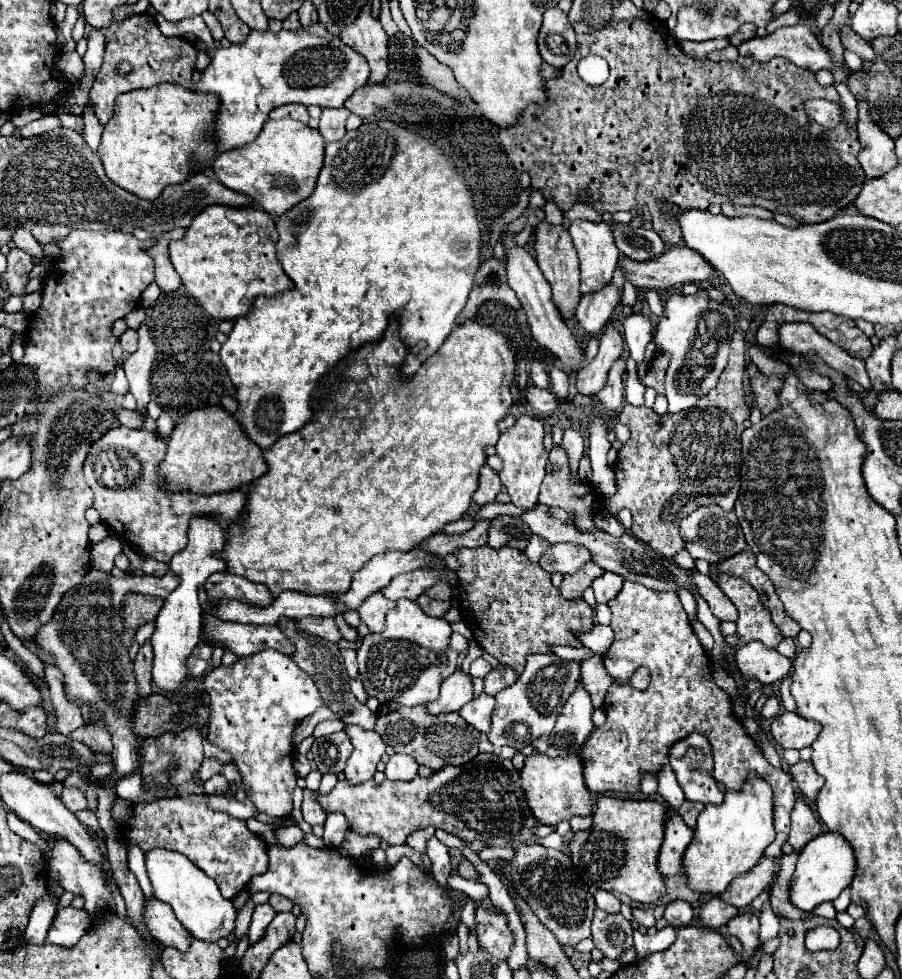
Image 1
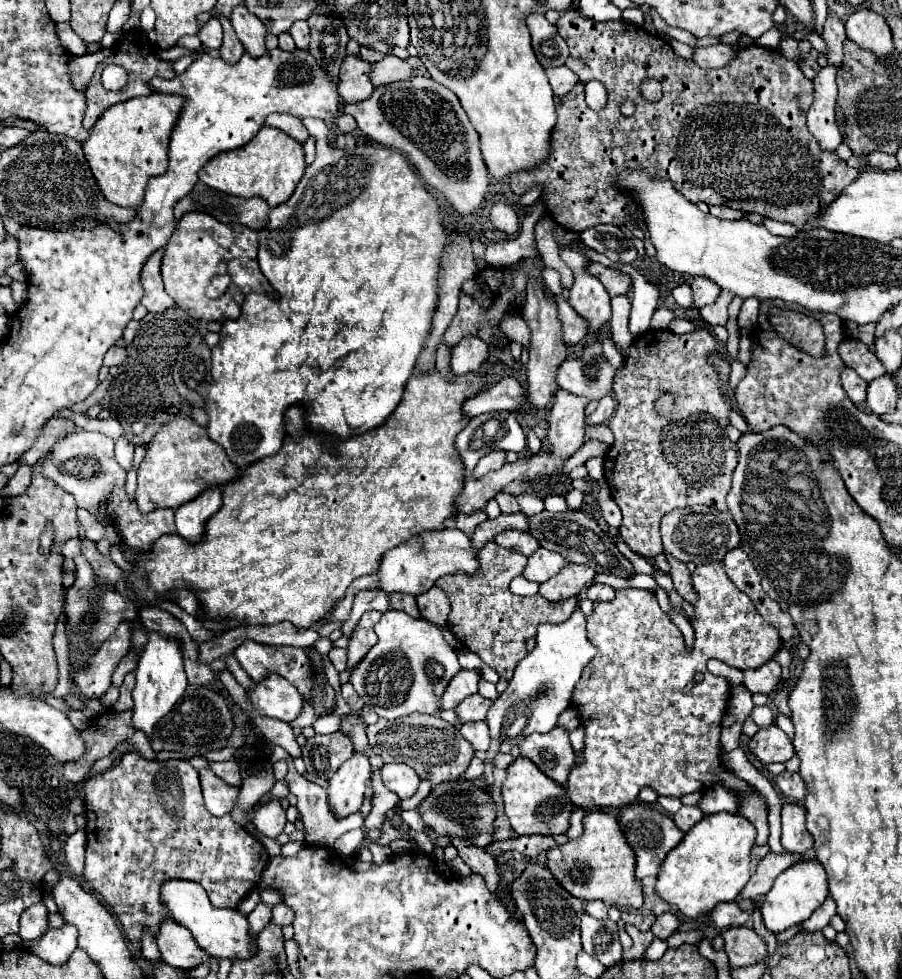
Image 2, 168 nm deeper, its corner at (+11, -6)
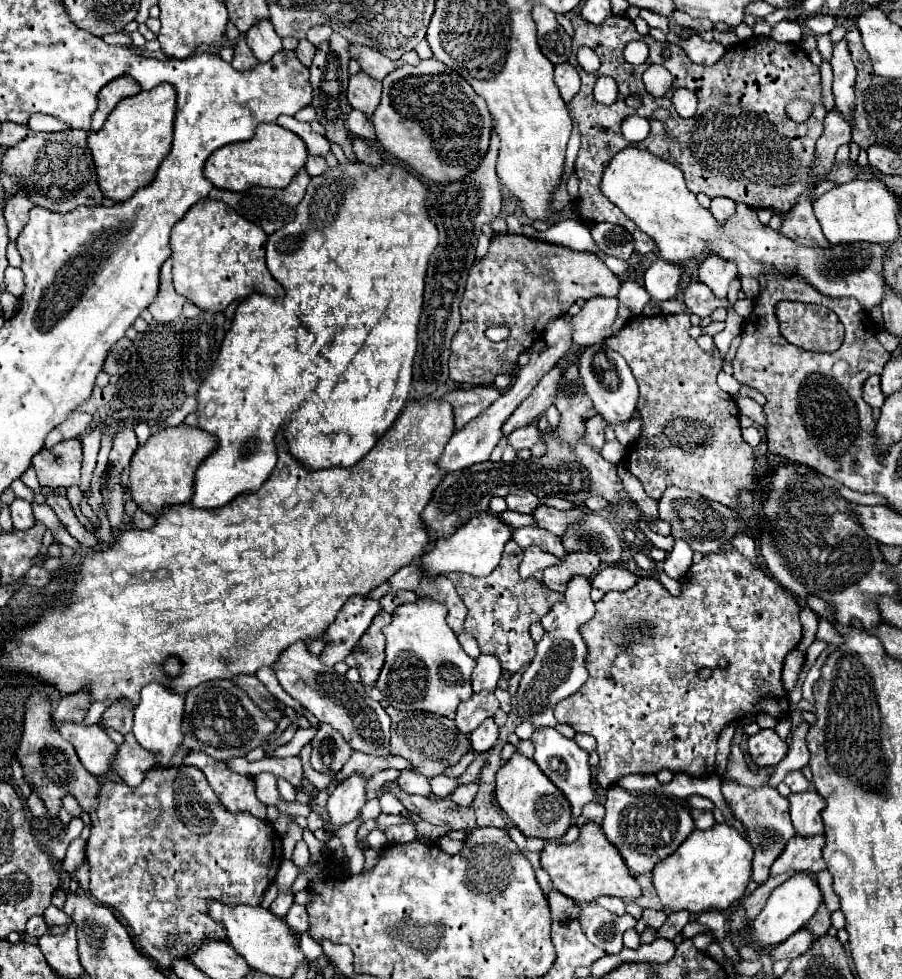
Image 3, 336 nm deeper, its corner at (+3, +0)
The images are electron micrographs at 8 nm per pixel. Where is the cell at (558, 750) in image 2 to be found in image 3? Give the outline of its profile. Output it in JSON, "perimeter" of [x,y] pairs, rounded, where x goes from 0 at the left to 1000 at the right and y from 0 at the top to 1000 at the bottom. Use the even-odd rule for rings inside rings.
{"perimeter":[[[594,744],[588,758],[592,760],[592,778],[627,811],[627,815],[632,817],[632,823],[634,823],[634,834],[641,836],[645,823],[659,817],[652,768],[645,766],[636,756],[625,754],[614,744]]]}

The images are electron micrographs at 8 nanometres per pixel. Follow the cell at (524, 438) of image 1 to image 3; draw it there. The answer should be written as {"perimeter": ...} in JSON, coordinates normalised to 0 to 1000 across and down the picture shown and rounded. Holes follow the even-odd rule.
{"perimeter":[[[565,503],[559,511],[565,521],[570,521],[570,523],[574,521],[575,524],[581,525],[590,525],[601,515],[598,509],[588,503],[574,503],[574,505]]]}

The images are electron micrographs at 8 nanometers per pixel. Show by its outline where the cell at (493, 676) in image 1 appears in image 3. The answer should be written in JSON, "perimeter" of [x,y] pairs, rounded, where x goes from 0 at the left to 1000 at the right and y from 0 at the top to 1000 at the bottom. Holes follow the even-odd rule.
{"perimeter":[[[530,707],[523,709],[517,717],[512,717],[506,725],[506,742],[514,748],[521,750],[525,744],[530,744],[539,733],[545,733],[550,725],[554,723],[550,711],[545,707]]]}

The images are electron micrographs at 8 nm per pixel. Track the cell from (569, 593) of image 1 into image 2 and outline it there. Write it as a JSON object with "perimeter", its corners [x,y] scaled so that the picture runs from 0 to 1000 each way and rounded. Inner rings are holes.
{"perimeter":[[[632,574],[616,588],[599,597],[599,609],[603,609],[610,615],[641,609],[643,603],[659,592],[659,588],[661,588],[659,580]]]}

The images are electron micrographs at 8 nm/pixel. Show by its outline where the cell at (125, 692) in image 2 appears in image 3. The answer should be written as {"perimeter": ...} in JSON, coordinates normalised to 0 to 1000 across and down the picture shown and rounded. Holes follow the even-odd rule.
{"perimeter":[[[133,713],[133,717],[126,717],[113,729],[113,737],[135,750],[142,750],[146,746],[146,727],[149,727],[149,721],[140,713]]]}

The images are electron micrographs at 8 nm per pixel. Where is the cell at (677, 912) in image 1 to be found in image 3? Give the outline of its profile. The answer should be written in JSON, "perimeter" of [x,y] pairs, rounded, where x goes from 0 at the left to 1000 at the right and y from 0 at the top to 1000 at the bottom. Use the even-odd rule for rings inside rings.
{"perimeter":[[[754,930],[754,932],[743,932],[736,946],[732,946],[732,950],[728,950],[728,956],[738,960],[747,960],[752,952],[756,952],[756,948],[763,944],[765,940],[765,932],[761,930]]]}

